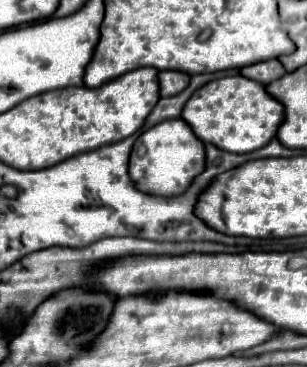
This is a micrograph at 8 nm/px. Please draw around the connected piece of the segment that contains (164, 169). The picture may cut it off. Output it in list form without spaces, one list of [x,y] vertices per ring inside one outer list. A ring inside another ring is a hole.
[[[182,118],[164,120],[140,134],[130,154],[130,178],[136,182],[138,190],[148,190],[148,194],[182,194],[200,170],[204,170],[204,144],[192,134]]]

